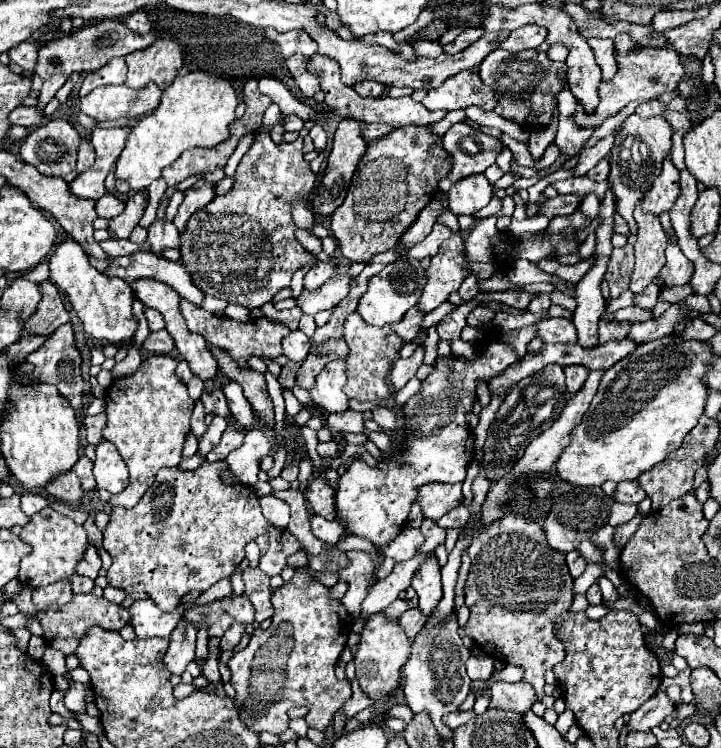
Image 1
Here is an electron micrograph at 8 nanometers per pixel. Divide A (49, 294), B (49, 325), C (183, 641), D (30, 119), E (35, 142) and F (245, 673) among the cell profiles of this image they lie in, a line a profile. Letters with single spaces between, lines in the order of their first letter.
A B
C
D
E
F

